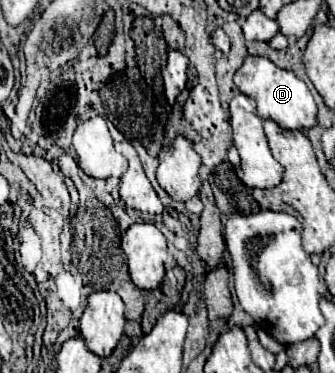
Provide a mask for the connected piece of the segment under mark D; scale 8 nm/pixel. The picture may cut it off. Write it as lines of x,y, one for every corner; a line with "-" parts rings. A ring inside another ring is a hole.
248,56
242,64
242,68
236,72
234,82
242,94
256,100
256,112
260,118
274,120
278,126
282,126
286,130
304,132
304,130
310,130
310,126
316,126
318,106
316,106
308,86
294,72
278,68
268,58

